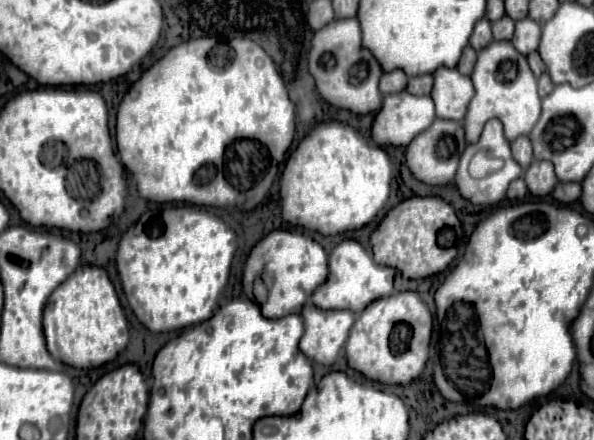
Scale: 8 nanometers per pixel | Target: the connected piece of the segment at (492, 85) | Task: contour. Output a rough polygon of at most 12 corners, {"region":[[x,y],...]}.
{"region":[[493,41],[471,73],[465,137],[497,117],[509,141],[541,115],[537,79],[511,41]]}

